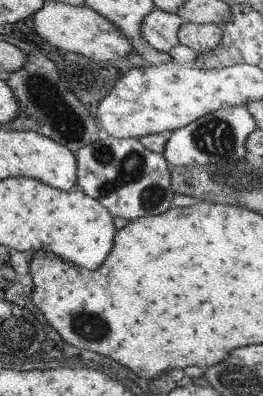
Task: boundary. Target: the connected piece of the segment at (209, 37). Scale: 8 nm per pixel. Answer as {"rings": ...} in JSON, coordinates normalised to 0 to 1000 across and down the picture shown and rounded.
{"rings":[[[696,58],[681,71],[677,96],[753,139],[814,126],[840,104],[844,71],[817,61]]]}

